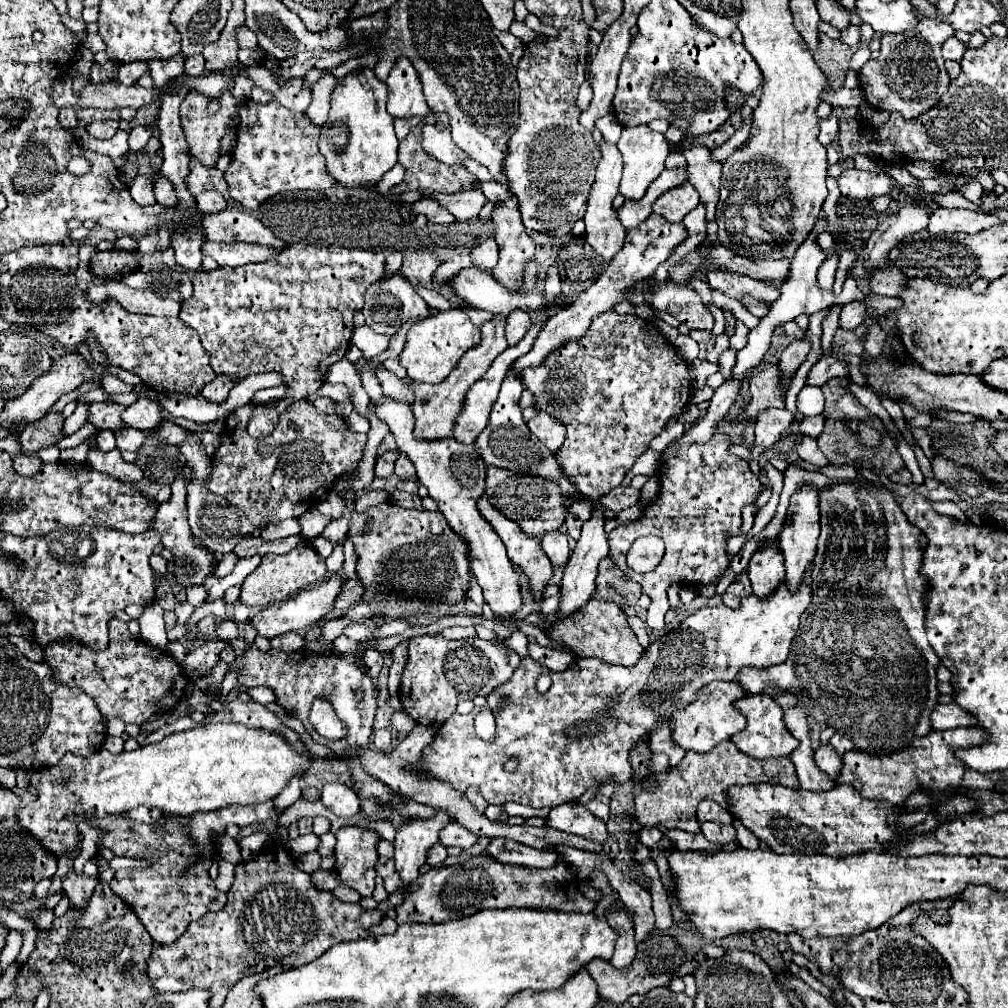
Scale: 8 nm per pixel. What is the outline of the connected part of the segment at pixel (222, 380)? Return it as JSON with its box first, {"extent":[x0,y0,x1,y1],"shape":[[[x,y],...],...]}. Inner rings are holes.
{"extent":[200,377,234,403],"shape":[[[216,377],[200,391],[200,395],[210,403],[224,403],[232,387],[234,387],[234,381],[230,381],[230,377]]]}

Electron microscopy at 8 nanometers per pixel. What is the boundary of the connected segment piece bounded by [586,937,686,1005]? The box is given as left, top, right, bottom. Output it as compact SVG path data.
M650 937L646 939L640 947L638 947L638 953L636 953L636 959L630 967L626 969L614 969L608 961L602 961L602 959L594 959L590 961L590 965L586 965L586 971L594 977L596 985L598 985L598 995L600 995L600 1001L610 1001L610 1003L624 1003L628 997L632 995L644 995L648 993L650 989L654 987L662 987L664 983L668 983L672 979L672 975L678 971L678 967L686 961L684 957L684 951L680 949L680 945L674 943L674 939L662 939L662 943L658 943L658 939Z

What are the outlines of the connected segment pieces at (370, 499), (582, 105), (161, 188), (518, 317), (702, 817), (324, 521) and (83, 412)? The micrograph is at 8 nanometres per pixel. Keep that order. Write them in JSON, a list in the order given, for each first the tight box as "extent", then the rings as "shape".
[{"extent":[355,490,388,513],"shape":[[[374,490],[365,493],[355,501],[355,510],[358,513],[363,513],[365,509],[383,503],[388,499],[388,494],[385,490]]]},{"extent":[577,81,593,111],"shape":[[[584,81],[580,86],[578,96],[577,96],[577,105],[581,111],[584,111],[589,106],[593,97],[593,91],[590,87],[588,81]]]},{"extent":[152,171,178,207],"shape":[[[154,171],[152,177],[154,177],[154,195],[156,195],[157,203],[160,203],[162,207],[174,207],[178,203],[178,199],[174,195],[172,185],[164,177],[160,177],[158,171]]]},{"extent":[506,311,532,345],"shape":[[[514,311],[510,313],[510,317],[506,319],[506,339],[508,339],[508,345],[516,345],[530,329],[532,321],[530,321],[530,315],[526,311]]]},{"extent":[696,801,732,823],"shape":[[[702,801],[696,809],[696,817],[700,823],[704,821],[720,821],[720,823],[732,823],[732,815],[728,819],[728,811],[724,807],[720,807],[716,801]]]},{"extent":[300,509,330,539],"shape":[[[310,509],[300,517],[300,527],[302,527],[302,535],[308,539],[316,539],[324,527],[330,523],[330,517],[324,517],[318,509]]]},{"extent":[62,403,88,437],"shape":[[[78,403],[76,411],[74,411],[66,421],[64,421],[62,435],[64,435],[64,437],[68,437],[68,435],[76,433],[76,431],[86,423],[86,419],[88,419],[88,405],[86,405],[86,403]]]}]

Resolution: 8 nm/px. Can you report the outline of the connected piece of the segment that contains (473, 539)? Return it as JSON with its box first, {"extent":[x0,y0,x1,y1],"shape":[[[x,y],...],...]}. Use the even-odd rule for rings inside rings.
{"extent":[376,397,522,625],"shape":[[[384,397],[380,403],[376,403],[376,417],[390,427],[390,433],[396,439],[396,445],[400,451],[408,455],[408,459],[416,467],[416,477],[426,489],[430,491],[430,497],[438,503],[440,513],[446,517],[448,525],[470,549],[470,567],[474,577],[478,579],[486,603],[492,607],[492,611],[500,617],[498,621],[502,625],[514,625],[510,619],[512,611],[516,611],[522,605],[520,587],[518,587],[518,573],[512,565],[512,561],[506,555],[506,547],[502,539],[494,533],[494,529],[488,525],[488,521],[478,513],[478,499],[484,495],[484,477],[486,477],[486,463],[478,455],[474,445],[464,445],[454,441],[452,437],[446,437],[446,441],[418,441],[414,437],[414,413],[410,403],[402,403],[392,397]]]}

